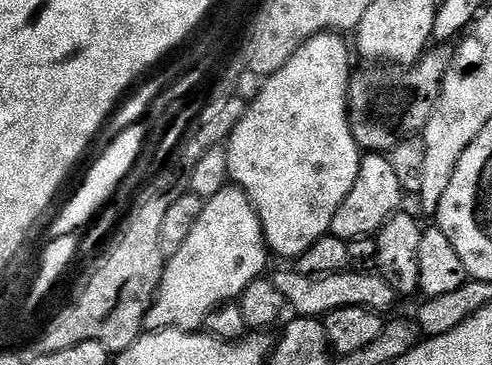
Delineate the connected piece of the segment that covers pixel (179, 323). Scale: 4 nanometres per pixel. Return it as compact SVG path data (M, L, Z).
M226 185L222 191L215 193L215 197L205 200L205 211L199 213L199 221L195 221L191 237L187 237L187 241L183 241L183 249L179 249L179 253L172 255L166 262L157 298L149 308L148 322L153 325L172 325L180 331L197 331L197 323L204 324L209 312L220 307L223 301L236 300L239 293L245 290L245 285L262 274L261 267L267 266L269 259L271 252L263 242L261 222L253 212L253 203L240 187Z

